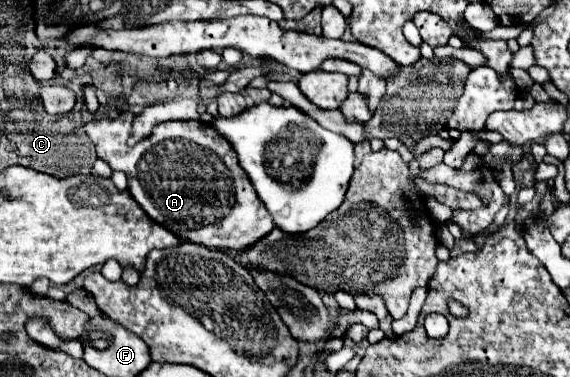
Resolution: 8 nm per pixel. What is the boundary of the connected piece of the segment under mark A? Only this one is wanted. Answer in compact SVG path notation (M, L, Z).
M121 113L119 119L97 119L87 123L85 131L97 149L97 157L103 159L113 171L123 171L129 179L133 179L133 185L127 185L127 189L155 223L163 225L183 241L237 255L271 233L275 225L267 209L263 209L251 181L247 181L249 177L239 165L235 149L221 133L215 133L215 129L203 121L165 121L153 129L151 137L129 147L127 139L133 117L133 113Z

